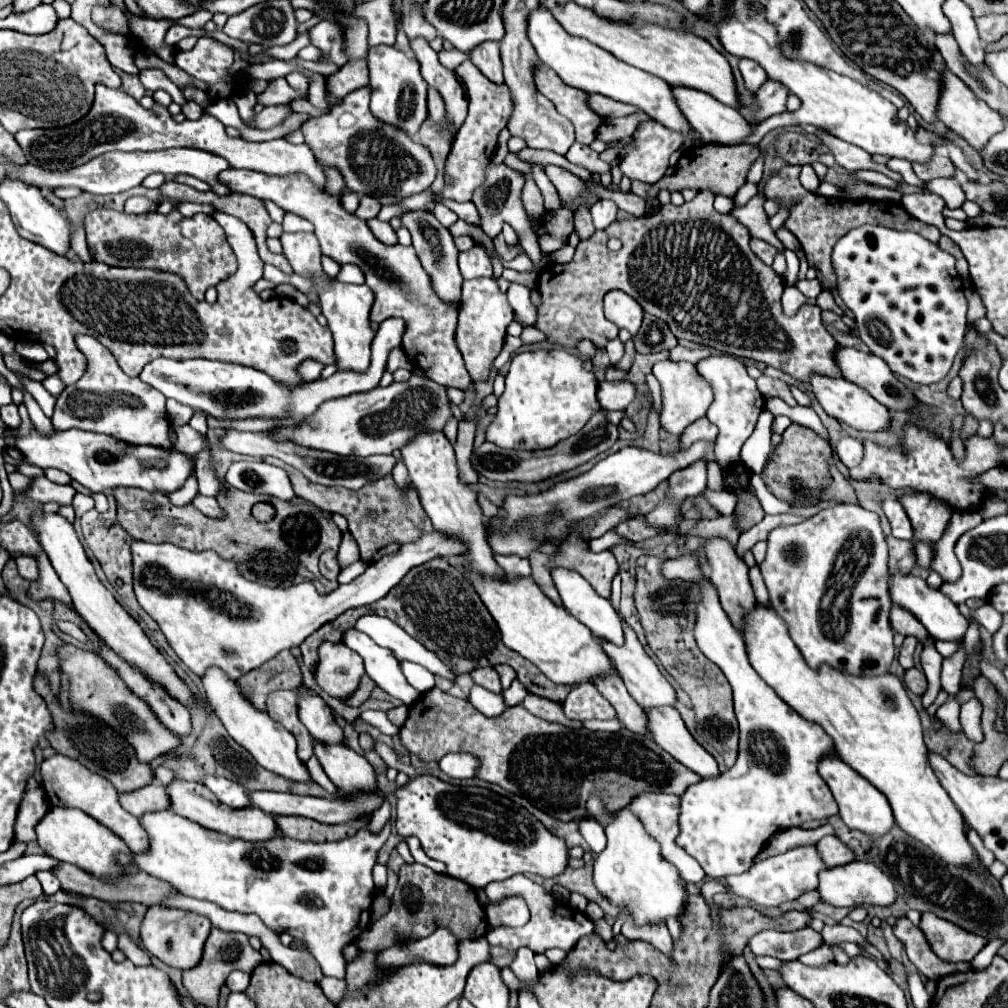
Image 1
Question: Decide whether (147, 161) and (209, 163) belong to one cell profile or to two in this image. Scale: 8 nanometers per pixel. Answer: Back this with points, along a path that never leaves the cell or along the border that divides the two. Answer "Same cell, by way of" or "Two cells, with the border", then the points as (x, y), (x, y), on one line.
Same cell, by way of (178, 165)

